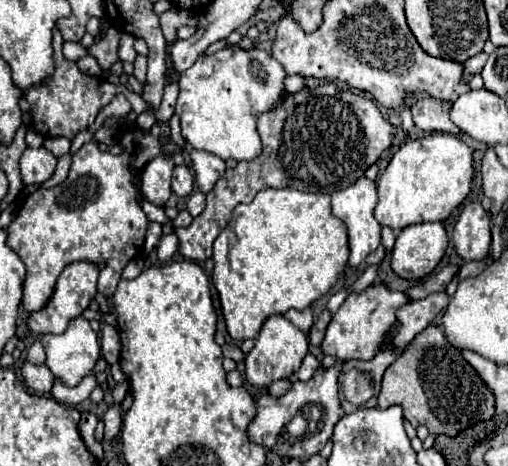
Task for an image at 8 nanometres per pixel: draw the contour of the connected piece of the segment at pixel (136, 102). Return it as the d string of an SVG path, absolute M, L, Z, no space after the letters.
M55 28L53 30L53 58L55 58L55 64L57 66L57 74L53 74L53 78L45 84L45 86L37 86L37 88L31 88L27 90L25 98L29 100L31 105L31 116L33 126L39 134L47 136L47 138L53 138L53 136L65 136L69 140L75 138L75 134L87 126L93 124L93 120L97 118L99 110L111 102L111 98L117 94L117 92L123 92L127 96L127 100L131 102L135 114L141 114L141 112L147 112L151 108L151 104L147 104L139 94L127 90L125 86L115 86L111 82L107 82L105 78L97 78L97 76L87 76L83 74L75 62L67 60L61 52L63 48L63 38L61 38L61 32Z

